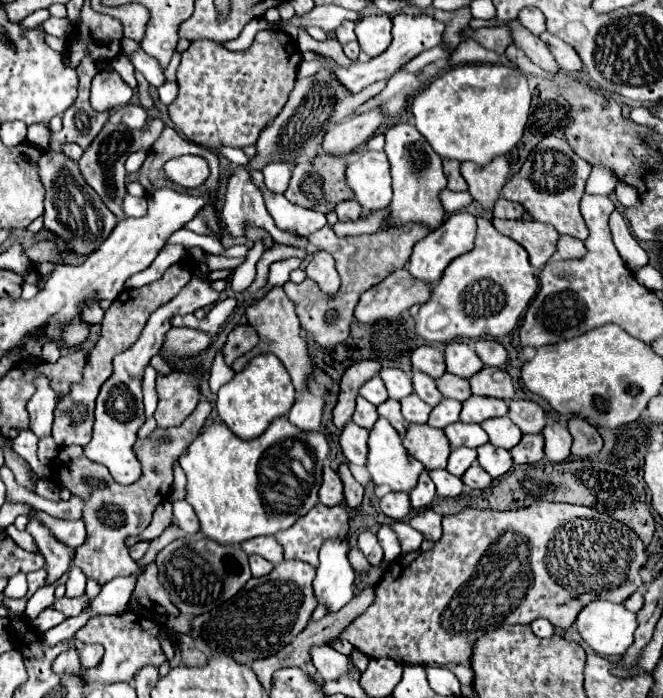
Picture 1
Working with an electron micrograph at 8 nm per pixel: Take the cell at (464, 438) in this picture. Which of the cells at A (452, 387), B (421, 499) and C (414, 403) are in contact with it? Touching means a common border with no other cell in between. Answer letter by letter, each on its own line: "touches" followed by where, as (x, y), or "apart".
A: apart
B: apart
C: apart

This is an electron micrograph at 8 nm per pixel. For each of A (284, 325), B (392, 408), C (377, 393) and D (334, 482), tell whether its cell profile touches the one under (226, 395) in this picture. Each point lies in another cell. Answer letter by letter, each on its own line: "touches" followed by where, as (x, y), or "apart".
A: touches (281, 364)
B: apart
C: apart
D: apart

